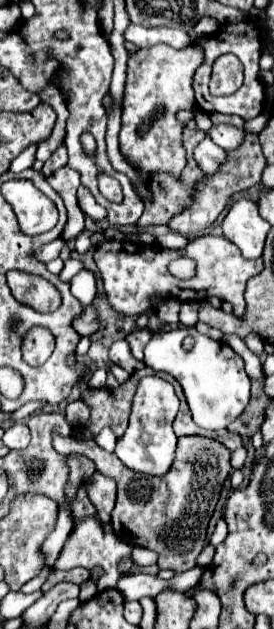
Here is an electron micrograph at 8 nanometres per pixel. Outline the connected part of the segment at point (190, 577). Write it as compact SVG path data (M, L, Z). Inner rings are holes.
M196 566L189 571L174 576L174 590L185 592L188 588L195 586L201 579L203 568Z

